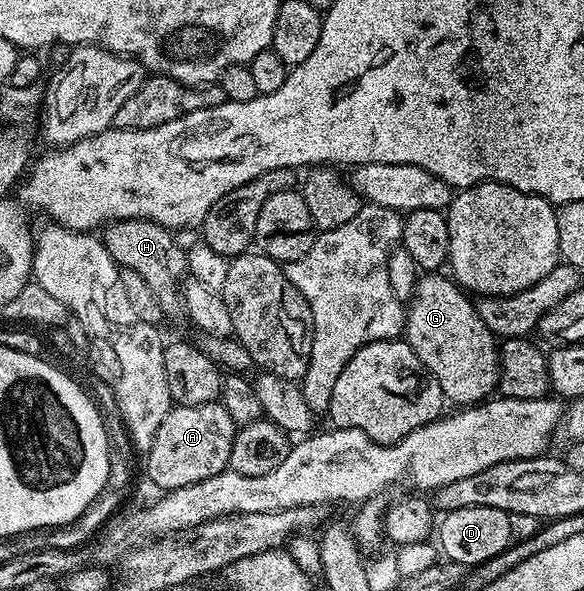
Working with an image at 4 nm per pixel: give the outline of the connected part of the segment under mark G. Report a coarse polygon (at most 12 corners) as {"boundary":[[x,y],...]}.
{"boundary":[[421,274],[402,332],[452,405],[500,382],[498,340],[447,274]]}

